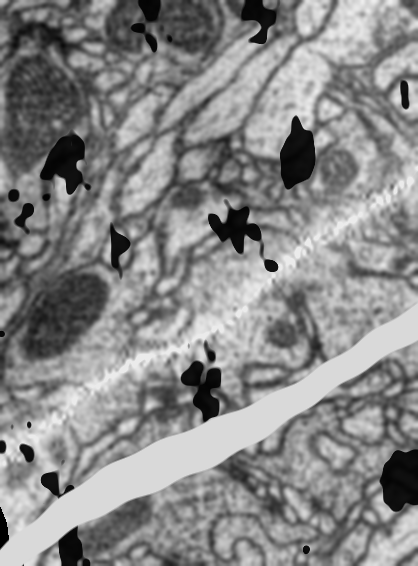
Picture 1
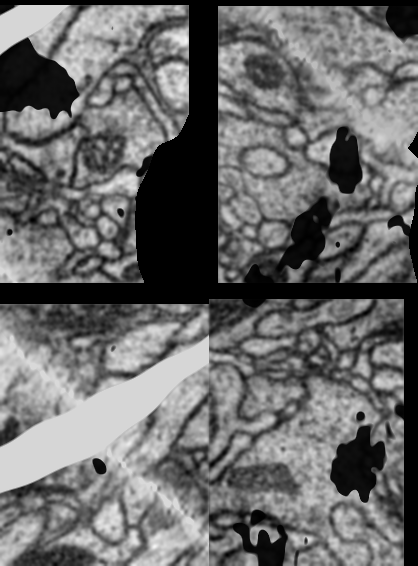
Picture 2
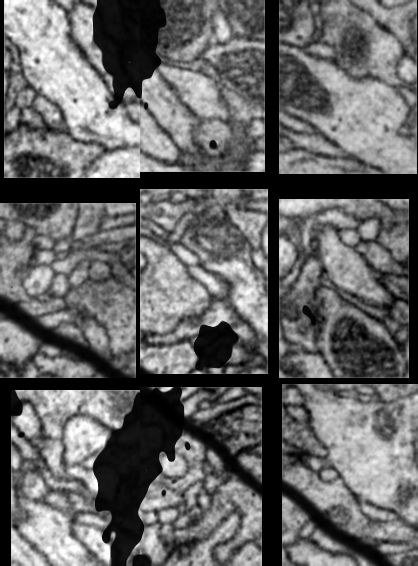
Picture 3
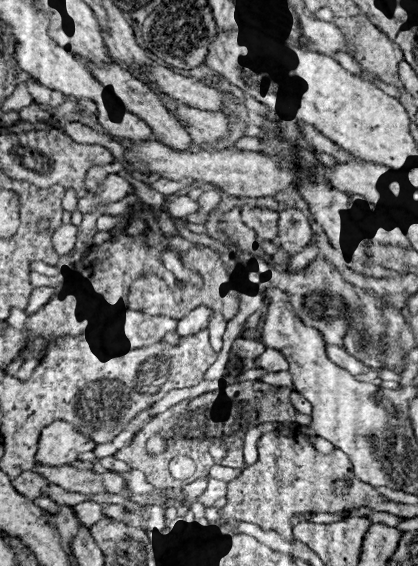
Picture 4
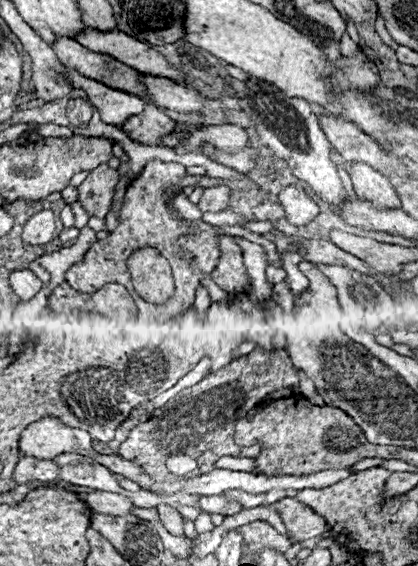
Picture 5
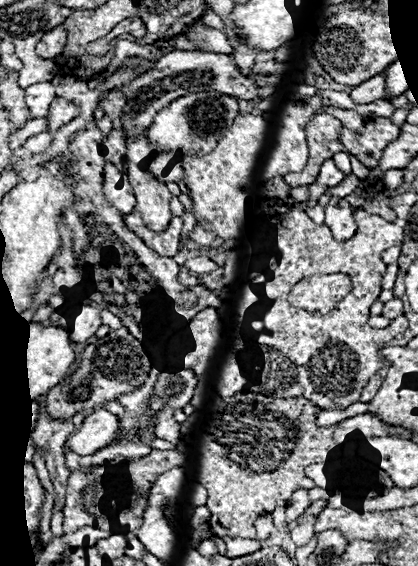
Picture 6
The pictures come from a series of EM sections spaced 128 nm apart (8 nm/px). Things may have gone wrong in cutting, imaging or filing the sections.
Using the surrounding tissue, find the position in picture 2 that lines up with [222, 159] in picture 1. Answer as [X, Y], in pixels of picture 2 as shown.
[208, 443]

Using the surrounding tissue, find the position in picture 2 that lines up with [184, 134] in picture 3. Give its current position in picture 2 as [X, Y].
[187, 404]

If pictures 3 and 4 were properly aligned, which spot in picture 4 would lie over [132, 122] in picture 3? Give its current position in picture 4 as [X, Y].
[135, 122]

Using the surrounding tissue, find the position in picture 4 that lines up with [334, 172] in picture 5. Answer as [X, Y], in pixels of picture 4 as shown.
[332, 191]

